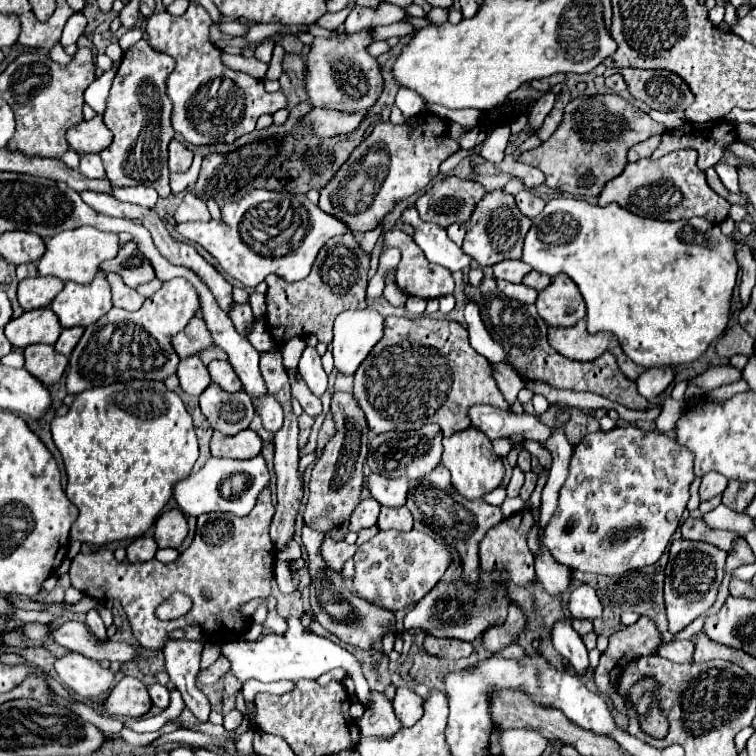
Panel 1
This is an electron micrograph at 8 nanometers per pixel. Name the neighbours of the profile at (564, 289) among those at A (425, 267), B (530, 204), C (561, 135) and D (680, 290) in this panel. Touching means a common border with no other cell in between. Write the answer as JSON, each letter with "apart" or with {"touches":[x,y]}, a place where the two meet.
{"A":"apart","B":"apart","C":"apart","D":{"touches":[577,288]}}

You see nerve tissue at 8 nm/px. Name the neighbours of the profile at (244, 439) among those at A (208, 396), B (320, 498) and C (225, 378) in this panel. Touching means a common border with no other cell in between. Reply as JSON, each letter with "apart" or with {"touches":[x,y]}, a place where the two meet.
{"A":{"touches":[229,435]},"B":"apart","C":"apart"}

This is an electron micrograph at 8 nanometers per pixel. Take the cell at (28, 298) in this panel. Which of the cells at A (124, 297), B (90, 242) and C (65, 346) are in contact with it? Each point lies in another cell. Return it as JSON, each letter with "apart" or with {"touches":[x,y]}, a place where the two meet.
{"A":"apart","B":{"touches":[53,276]},"C":"apart"}

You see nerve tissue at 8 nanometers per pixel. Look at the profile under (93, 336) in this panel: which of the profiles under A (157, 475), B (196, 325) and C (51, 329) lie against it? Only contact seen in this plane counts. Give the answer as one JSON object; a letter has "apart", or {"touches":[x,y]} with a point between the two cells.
{"A":{"touches":[118,382]},"B":{"touches":[173,337]},"C":"apart"}

